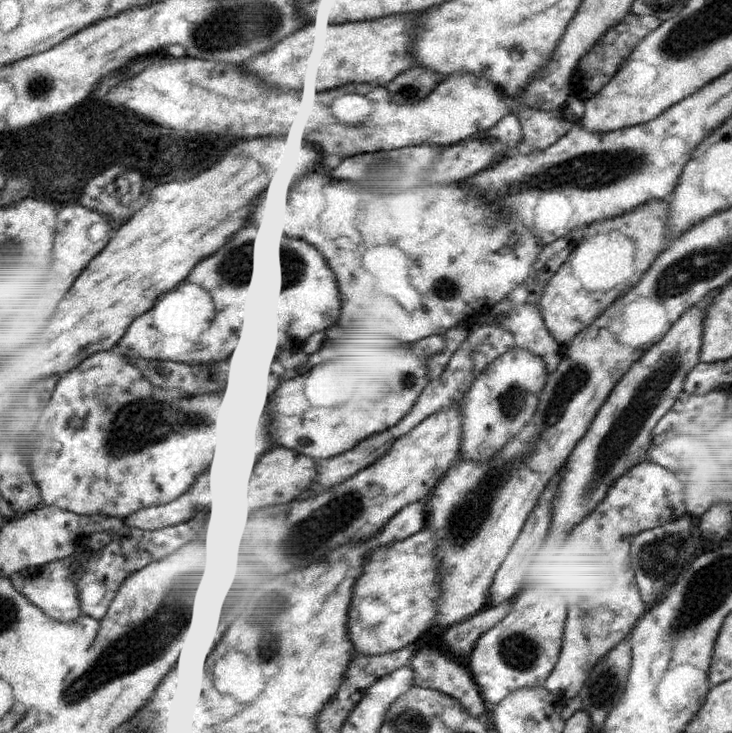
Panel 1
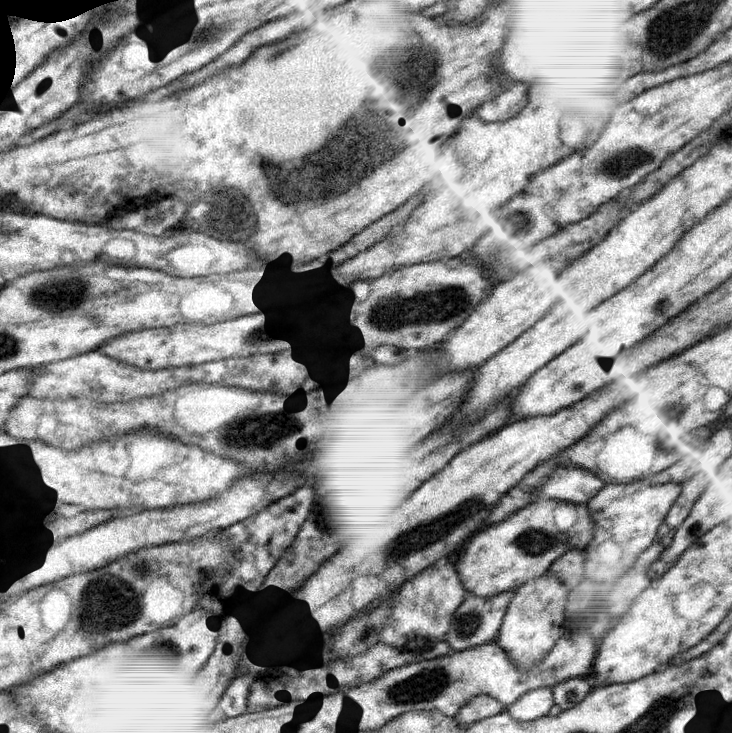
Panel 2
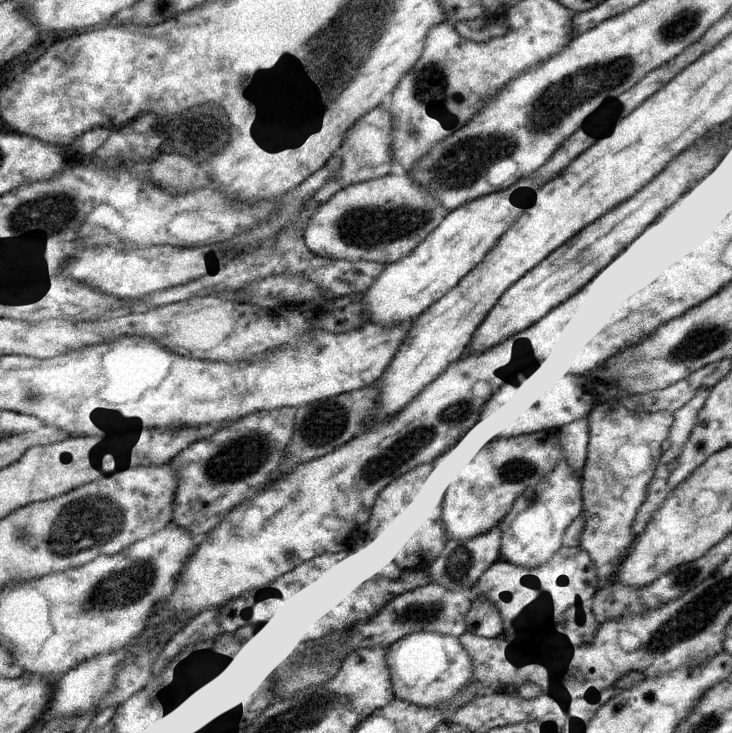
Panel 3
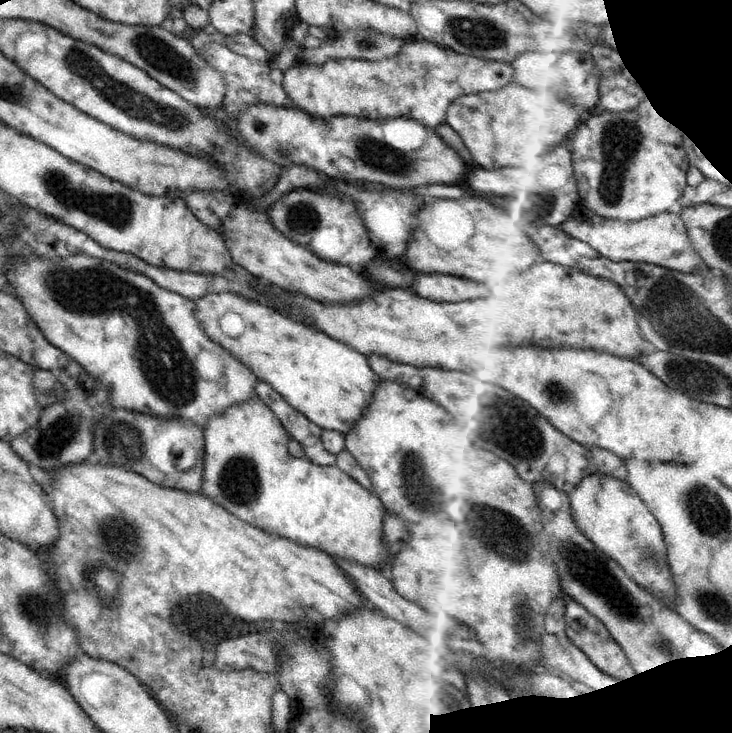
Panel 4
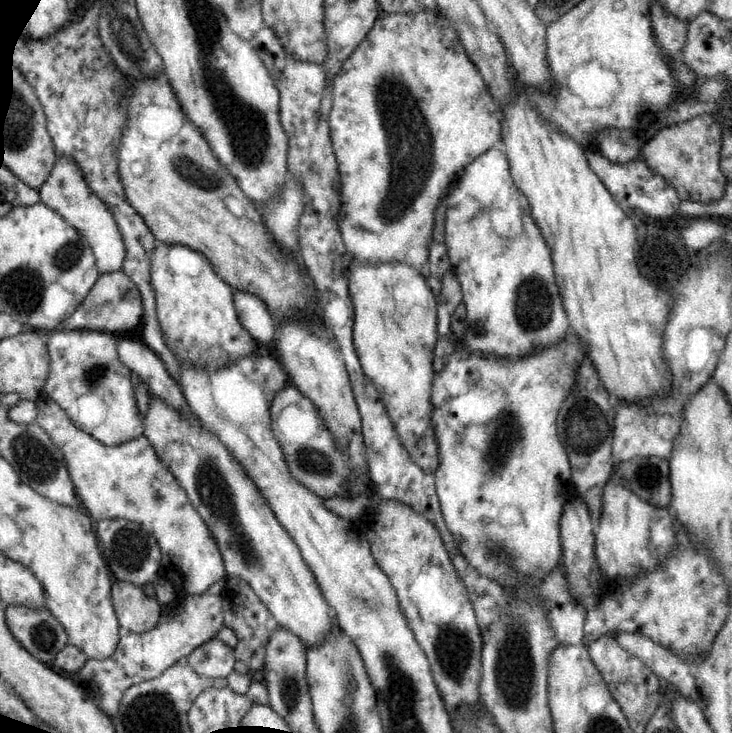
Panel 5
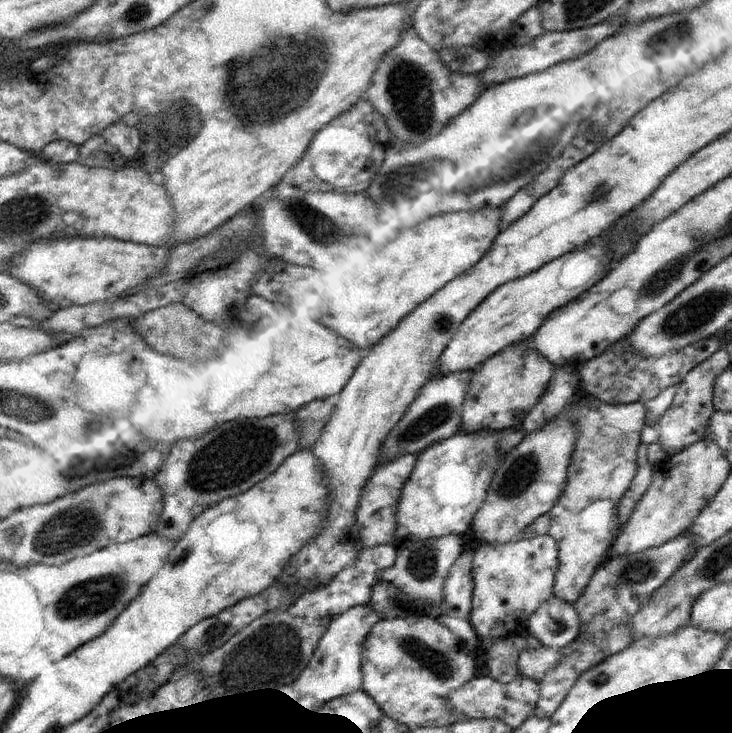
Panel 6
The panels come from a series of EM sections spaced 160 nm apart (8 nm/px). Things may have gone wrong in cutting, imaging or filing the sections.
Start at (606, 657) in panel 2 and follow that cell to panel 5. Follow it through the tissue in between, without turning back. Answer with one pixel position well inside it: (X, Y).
(136, 613)

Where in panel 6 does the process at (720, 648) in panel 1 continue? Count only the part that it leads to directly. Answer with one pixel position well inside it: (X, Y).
(727, 604)

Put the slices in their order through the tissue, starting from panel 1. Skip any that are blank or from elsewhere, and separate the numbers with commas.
1, 5, 4, 6, 3, 2

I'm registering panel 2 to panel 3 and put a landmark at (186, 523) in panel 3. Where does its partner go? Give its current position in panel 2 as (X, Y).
(198, 612)

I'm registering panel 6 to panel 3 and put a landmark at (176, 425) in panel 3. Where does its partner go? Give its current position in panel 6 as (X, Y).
(169, 423)

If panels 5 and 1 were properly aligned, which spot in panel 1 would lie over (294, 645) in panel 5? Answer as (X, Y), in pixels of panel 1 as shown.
(696, 374)

